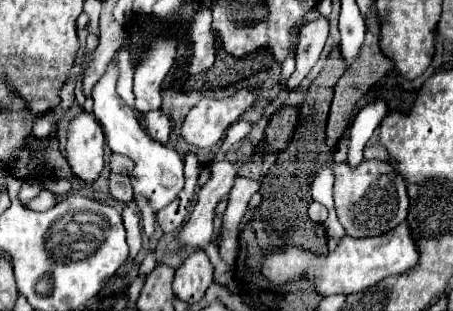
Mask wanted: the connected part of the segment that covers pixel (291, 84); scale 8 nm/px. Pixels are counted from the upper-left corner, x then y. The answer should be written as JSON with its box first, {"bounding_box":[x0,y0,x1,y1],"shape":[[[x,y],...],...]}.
{"bounding_box":[286,18,328,90],"shape":[[[318,18],[314,22],[308,22],[300,30],[300,42],[296,48],[296,70],[286,82],[286,90],[296,90],[304,76],[312,70],[316,60],[320,58],[320,52],[324,48],[324,42],[328,38],[328,20]]]}

